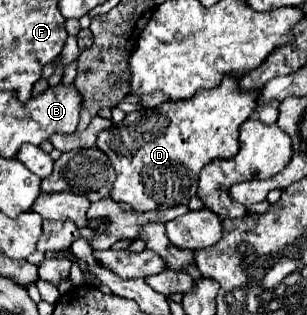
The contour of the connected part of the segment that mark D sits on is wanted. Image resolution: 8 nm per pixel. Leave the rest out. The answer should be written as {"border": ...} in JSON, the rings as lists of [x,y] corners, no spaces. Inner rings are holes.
{"border":[[[225,76],[221,86],[213,90],[199,90],[189,100],[129,112],[121,124],[101,132],[97,148],[109,156],[117,172],[111,198],[129,204],[137,212],[189,204],[197,194],[201,168],[211,160],[233,158],[239,152],[239,126],[255,110],[257,92],[241,92],[237,82],[235,76]],[[155,120],[169,122],[159,124]]]}

